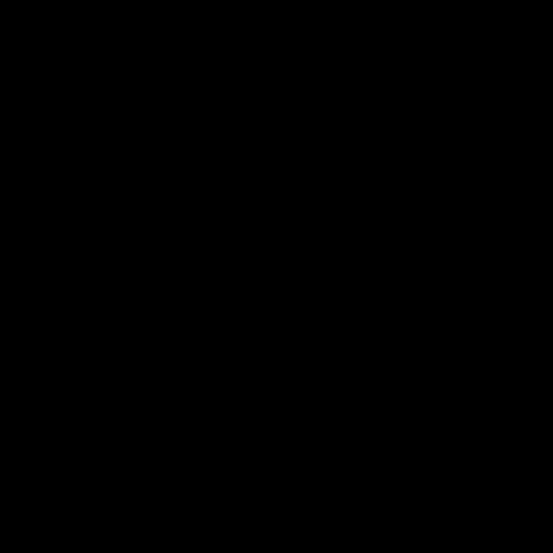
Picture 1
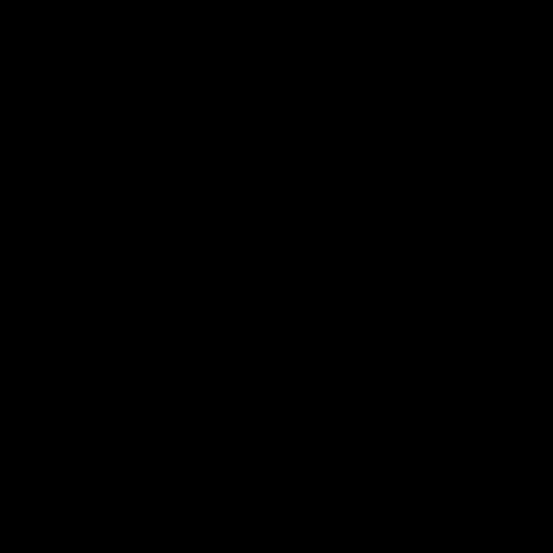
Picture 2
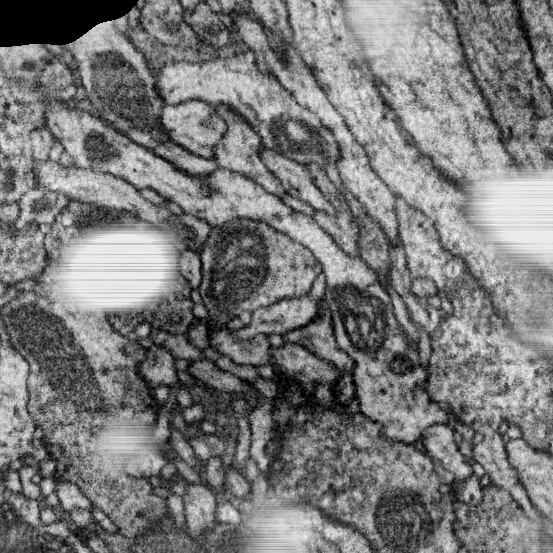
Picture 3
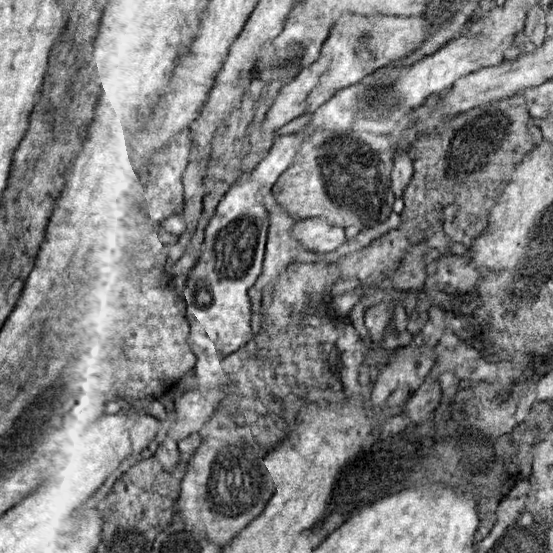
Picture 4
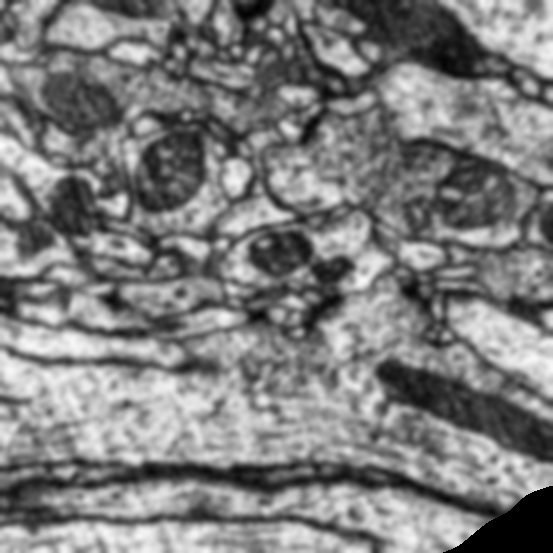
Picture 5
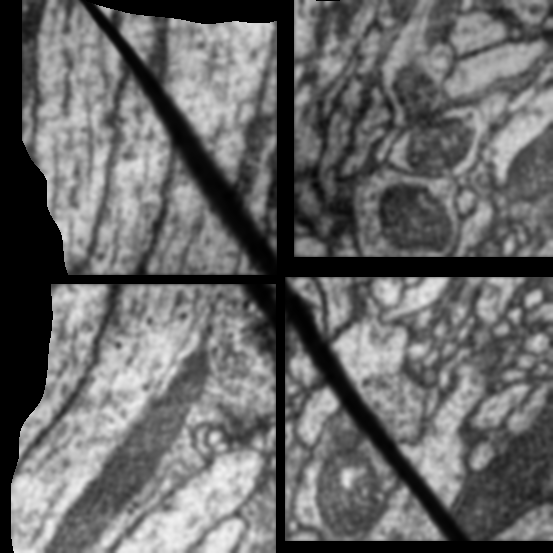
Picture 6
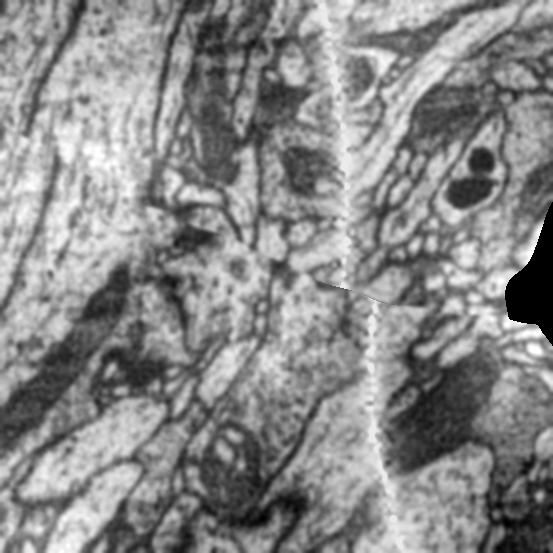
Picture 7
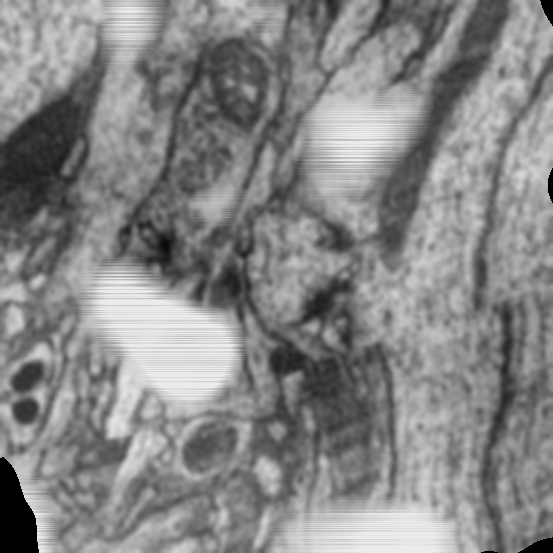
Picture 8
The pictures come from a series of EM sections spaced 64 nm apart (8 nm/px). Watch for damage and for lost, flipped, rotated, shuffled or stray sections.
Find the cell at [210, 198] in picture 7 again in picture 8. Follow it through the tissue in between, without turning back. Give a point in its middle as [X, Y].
[311, 325]

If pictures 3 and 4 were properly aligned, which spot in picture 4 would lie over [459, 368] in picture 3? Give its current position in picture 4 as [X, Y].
[160, 339]

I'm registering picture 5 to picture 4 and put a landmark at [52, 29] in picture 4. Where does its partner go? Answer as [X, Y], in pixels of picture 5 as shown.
[96, 528]

